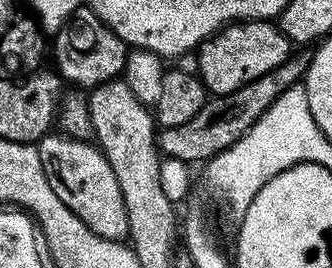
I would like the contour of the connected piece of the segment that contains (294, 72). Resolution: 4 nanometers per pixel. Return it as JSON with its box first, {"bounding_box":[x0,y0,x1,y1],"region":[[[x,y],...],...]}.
{"bounding_box":[157,55,308,162],"region":[[[292,55],[291,59],[269,74],[241,86],[228,96],[211,96],[207,103],[201,106],[201,110],[193,114],[193,118],[189,118],[189,122],[176,128],[160,127],[157,132],[160,153],[172,160],[184,162],[212,160],[219,152],[224,152],[226,148],[236,144],[258,122],[261,114],[265,114],[265,110],[269,110],[269,106],[273,106],[273,102],[281,98],[281,94],[285,94],[285,90],[296,87],[306,77],[308,63],[306,55]]]}

